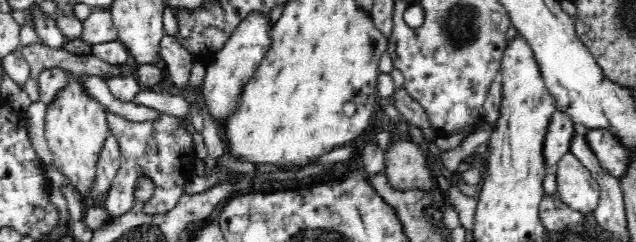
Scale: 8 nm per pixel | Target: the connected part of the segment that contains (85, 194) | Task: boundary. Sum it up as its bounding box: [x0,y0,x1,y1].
[45,75,110,200]

